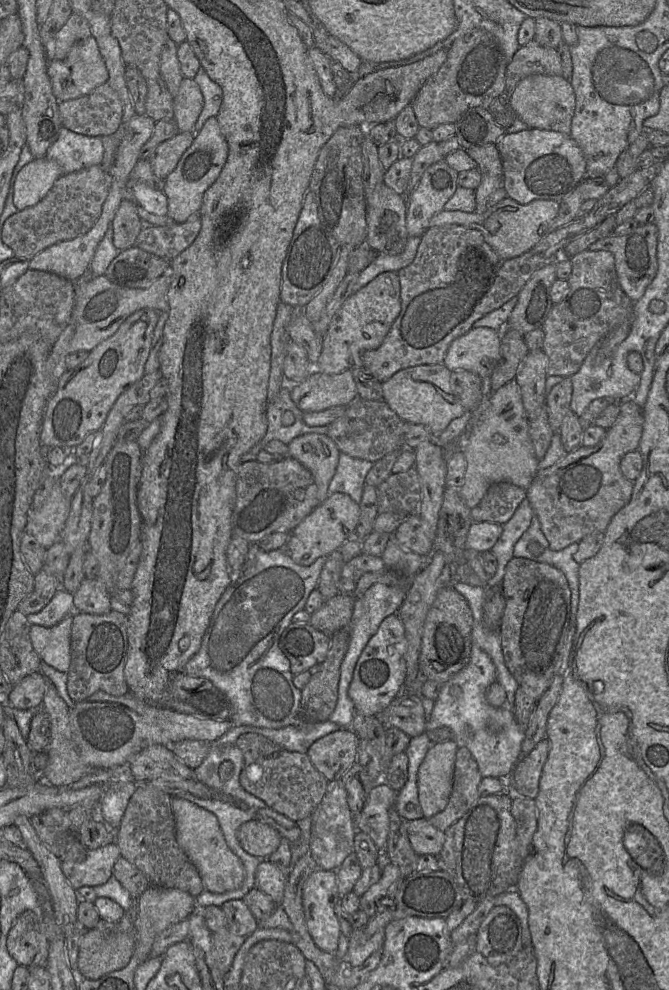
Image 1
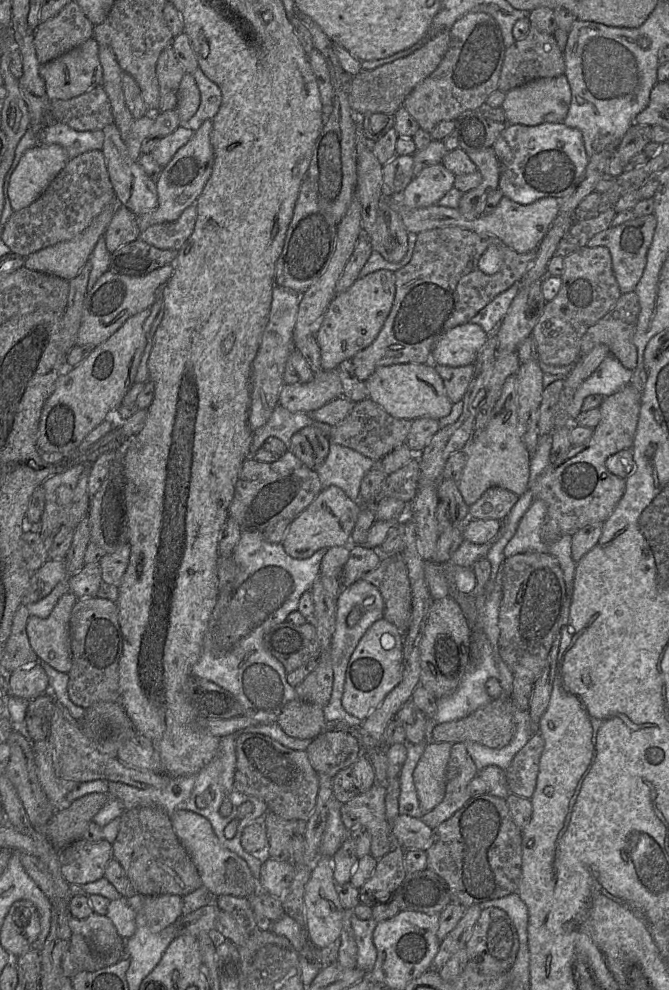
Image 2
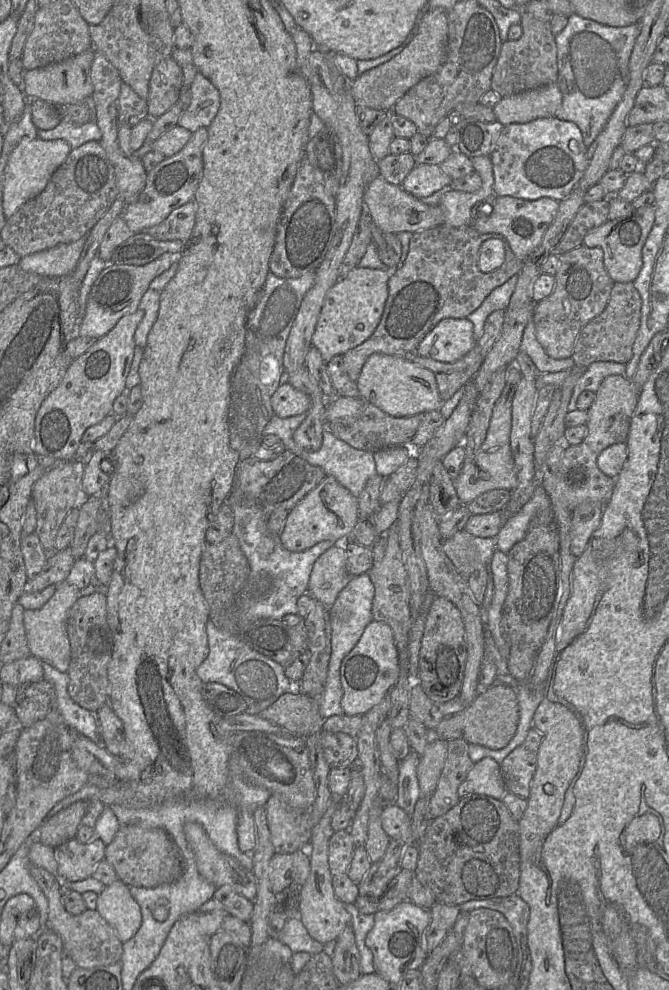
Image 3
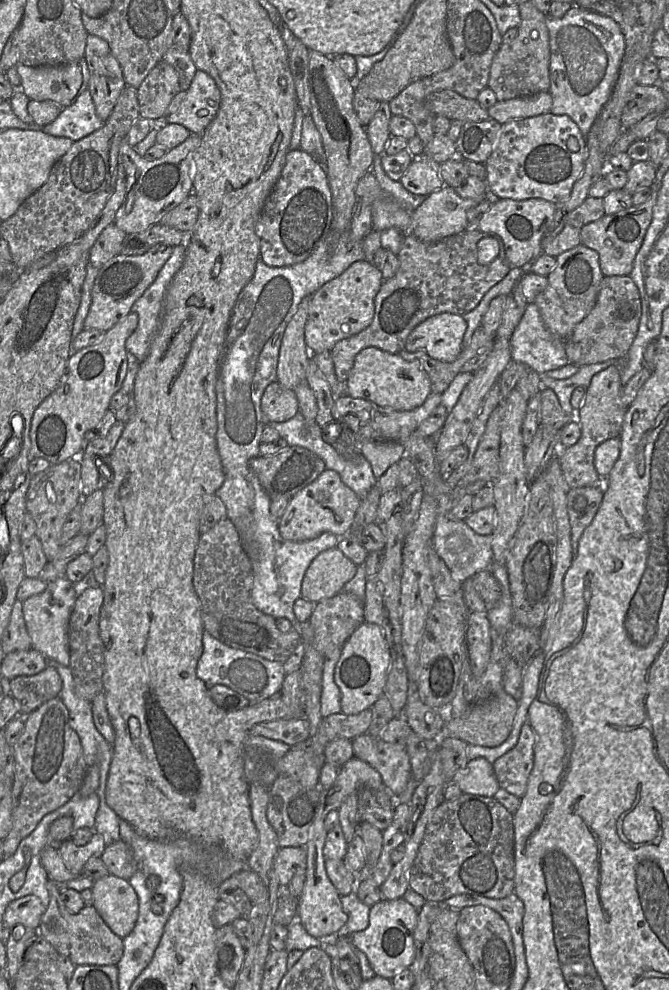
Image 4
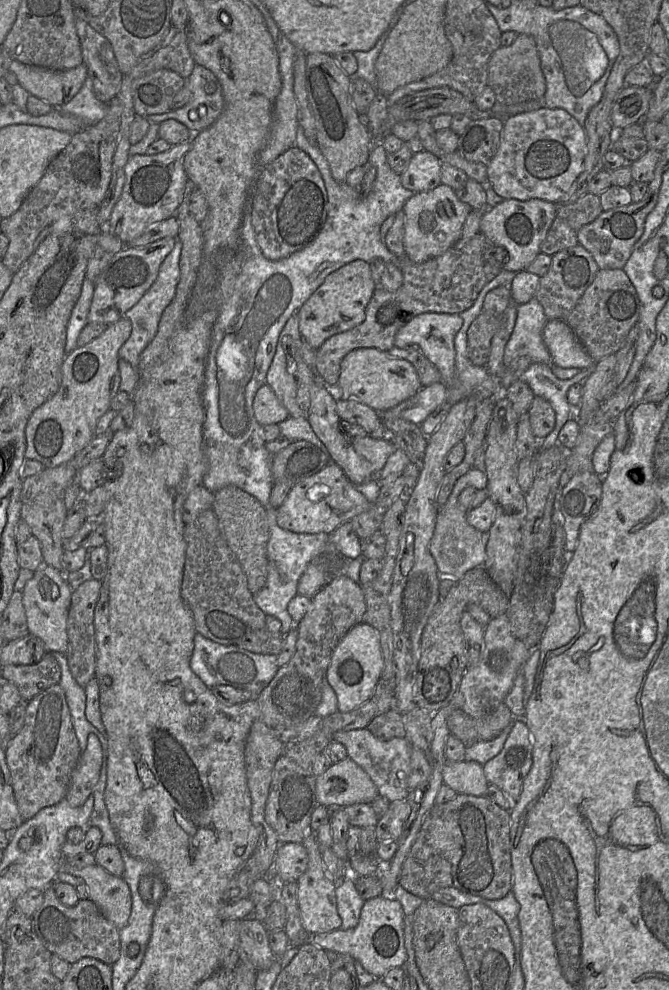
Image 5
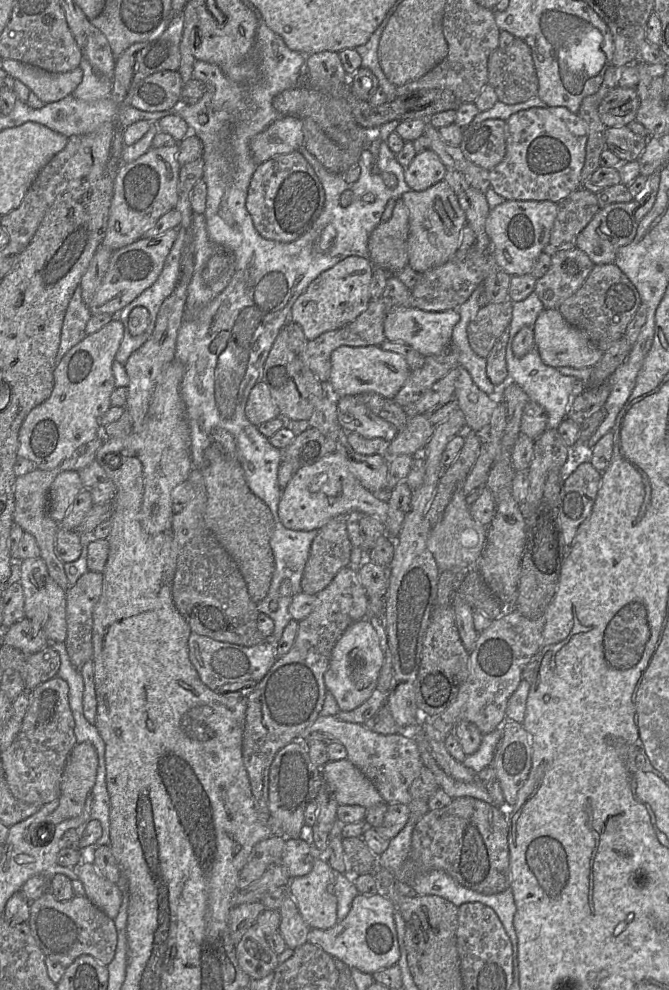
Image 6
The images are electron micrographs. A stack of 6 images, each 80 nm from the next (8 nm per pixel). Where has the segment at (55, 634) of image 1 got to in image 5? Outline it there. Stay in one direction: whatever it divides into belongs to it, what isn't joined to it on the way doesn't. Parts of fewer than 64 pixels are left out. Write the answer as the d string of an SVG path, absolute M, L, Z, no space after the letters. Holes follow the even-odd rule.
M44 562L33 571L33 576L26 582L22 590L22 603L28 633L43 642L46 652L66 653L67 617L72 591L64 573Z

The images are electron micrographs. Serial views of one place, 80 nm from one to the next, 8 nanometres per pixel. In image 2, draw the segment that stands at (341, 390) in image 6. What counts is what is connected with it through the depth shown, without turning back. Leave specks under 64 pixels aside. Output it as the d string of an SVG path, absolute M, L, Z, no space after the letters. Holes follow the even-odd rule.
M432 362L380 366L366 380L369 399L394 418L414 421L419 418L440 420L450 414L453 403L447 396L443 380Z

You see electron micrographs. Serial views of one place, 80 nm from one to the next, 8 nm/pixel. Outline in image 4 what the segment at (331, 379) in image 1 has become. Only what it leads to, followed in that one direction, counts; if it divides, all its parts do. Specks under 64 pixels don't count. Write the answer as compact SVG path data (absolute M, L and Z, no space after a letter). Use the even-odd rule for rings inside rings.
M278 382L269 384L261 398L261 410L268 423L290 420L299 412L295 391Z

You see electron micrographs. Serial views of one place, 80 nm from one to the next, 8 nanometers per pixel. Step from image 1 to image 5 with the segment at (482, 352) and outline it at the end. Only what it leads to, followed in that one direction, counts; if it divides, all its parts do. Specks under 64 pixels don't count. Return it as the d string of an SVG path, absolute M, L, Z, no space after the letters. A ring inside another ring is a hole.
M423 313L408 321L395 336L395 346L404 349L420 350L439 370L445 385L453 386L456 378L454 339L463 325L460 314Z

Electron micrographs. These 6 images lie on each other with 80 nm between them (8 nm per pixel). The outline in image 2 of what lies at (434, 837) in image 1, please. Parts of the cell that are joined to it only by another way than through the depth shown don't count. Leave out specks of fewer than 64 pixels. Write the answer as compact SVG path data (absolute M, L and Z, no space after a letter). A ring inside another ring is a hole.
M399 814L390 829L393 838L404 850L426 851L433 841L434 829L425 824L422 818Z

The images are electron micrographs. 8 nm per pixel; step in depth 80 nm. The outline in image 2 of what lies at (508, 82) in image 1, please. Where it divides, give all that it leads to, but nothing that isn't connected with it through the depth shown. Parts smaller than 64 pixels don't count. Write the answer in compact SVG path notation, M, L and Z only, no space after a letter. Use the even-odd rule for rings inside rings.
M531 26L528 35L524 39L516 40L510 47L506 48L498 82L498 90L507 93L529 81L539 78L558 77L564 75L564 73L564 55L554 35Z

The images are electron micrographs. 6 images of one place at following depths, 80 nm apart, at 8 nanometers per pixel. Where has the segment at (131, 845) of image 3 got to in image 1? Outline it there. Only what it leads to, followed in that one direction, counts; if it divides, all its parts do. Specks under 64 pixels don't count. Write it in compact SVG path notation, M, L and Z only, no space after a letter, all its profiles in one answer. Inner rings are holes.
M147 782L138 784L118 828L116 844L120 857L146 876L149 887L178 889L194 898L203 892L204 886L197 869L177 842L171 795Z

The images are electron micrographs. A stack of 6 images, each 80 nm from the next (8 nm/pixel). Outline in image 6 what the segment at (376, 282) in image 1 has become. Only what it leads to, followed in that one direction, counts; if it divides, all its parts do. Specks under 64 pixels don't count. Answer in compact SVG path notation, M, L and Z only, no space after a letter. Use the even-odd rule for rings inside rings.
M348 256L315 278L291 308L290 320L297 323L311 341L321 334L339 329L364 312L370 297L373 265L369 259Z

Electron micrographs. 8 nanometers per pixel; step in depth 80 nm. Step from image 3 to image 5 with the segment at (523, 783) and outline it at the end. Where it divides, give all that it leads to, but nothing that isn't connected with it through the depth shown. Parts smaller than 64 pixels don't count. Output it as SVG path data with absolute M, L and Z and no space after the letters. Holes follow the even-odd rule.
M514 719L500 753L483 765L488 784L496 785L514 802L532 766L532 738L523 719Z

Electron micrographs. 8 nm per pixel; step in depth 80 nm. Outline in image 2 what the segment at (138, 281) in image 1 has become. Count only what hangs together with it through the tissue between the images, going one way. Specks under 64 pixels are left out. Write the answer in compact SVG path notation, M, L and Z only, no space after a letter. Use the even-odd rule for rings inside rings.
M136 239L120 247L110 257L109 270L128 276L144 276L150 272L173 264L178 251L158 249Z

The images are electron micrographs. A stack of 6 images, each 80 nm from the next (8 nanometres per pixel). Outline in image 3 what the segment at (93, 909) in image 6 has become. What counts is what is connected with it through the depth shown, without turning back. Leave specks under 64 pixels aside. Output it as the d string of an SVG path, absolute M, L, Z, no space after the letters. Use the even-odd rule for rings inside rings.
M31 864L30 874L48 900L49 913L46 929L58 934L66 951L76 966L92 969L100 966L109 966L120 962L123 954L123 943L119 940L114 930L96 911L86 909L82 914L74 916L67 912L63 904L63 881L44 868Z

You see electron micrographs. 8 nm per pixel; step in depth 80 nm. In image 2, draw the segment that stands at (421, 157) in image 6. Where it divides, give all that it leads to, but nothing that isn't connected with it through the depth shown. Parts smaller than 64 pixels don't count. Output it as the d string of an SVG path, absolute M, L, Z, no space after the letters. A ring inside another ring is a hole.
M441 163L424 168L403 190L403 203L409 208L426 208L438 201L454 186L455 175Z

